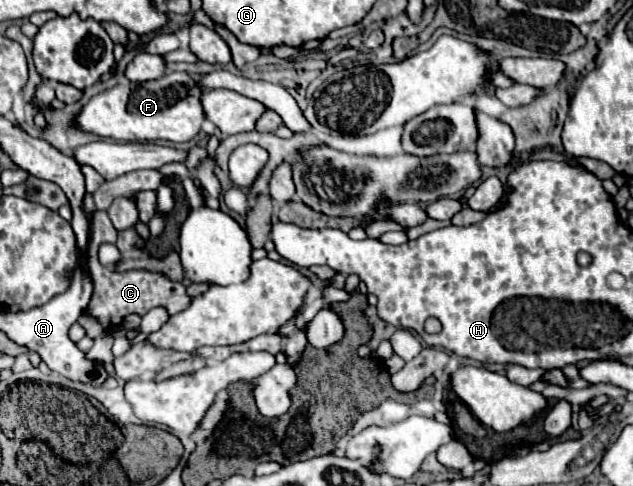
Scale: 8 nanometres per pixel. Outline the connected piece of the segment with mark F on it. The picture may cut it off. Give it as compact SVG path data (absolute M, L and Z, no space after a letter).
M170 72L152 82L140 84L116 84L114 88L94 96L80 112L78 124L82 130L124 140L124 142L188 142L200 134L200 126L206 120L202 98L204 88L198 86L198 76L190 72Z

